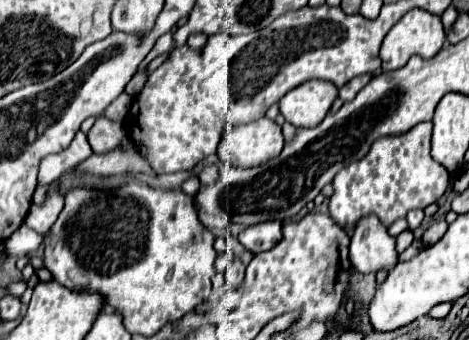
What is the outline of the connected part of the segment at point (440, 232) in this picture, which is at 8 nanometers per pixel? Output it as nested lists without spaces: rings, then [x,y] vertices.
[[[445,221],[445,229],[438,222],[431,225],[422,236],[422,243],[424,246],[430,246],[439,241],[446,233],[449,225]]]

